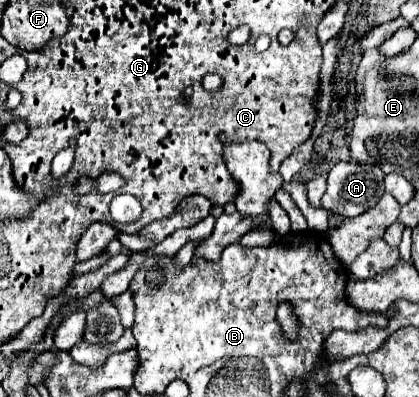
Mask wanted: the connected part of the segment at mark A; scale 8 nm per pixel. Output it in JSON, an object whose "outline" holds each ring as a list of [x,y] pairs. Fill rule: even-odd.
{"outline":[[[338,162],[328,174],[326,192],[322,196],[322,208],[334,210],[344,218],[354,218],[370,210],[372,206],[376,206],[382,194],[384,194],[384,172],[380,170],[380,166],[364,166],[358,162]]]}

